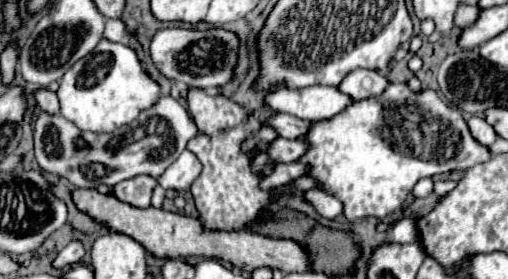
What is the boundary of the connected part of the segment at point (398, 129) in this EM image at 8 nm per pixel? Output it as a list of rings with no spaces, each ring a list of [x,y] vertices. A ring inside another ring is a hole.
[[[389,84],[389,88],[387,88],[379,98],[357,100],[353,106],[349,106],[347,110],[343,110],[343,112],[337,114],[335,118],[323,120],[323,122],[315,122],[313,128],[309,130],[309,134],[303,136],[303,140],[309,144],[309,150],[307,150],[307,154],[305,154],[299,162],[311,164],[311,176],[317,178],[335,198],[339,198],[339,200],[343,202],[343,206],[345,206],[345,218],[351,220],[351,222],[357,220],[357,218],[365,218],[365,216],[375,216],[375,218],[383,220],[385,216],[403,210],[407,196],[411,194],[413,186],[415,186],[421,178],[433,178],[433,176],[445,174],[445,172],[465,172],[465,170],[473,168],[475,164],[487,162],[487,160],[491,158],[489,148],[487,148],[487,146],[481,146],[481,144],[471,136],[471,132],[469,132],[469,128],[467,128],[467,124],[465,124],[465,120],[463,120],[463,116],[459,114],[457,108],[449,108],[433,90],[421,90],[419,94],[415,94],[415,92],[409,90],[407,84]],[[437,122],[439,122],[439,126],[441,126],[441,130],[443,130],[443,134],[439,134],[439,136],[437,136]]]

